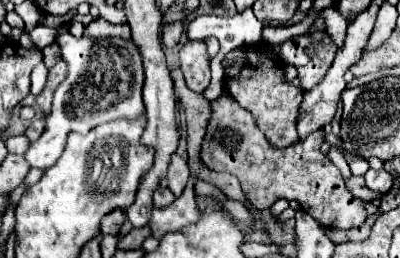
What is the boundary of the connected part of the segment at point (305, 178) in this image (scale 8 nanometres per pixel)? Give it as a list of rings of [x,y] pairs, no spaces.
[[[218,98],[212,102],[212,120],[210,120],[210,146],[212,158],[210,170],[234,174],[240,184],[246,200],[256,208],[270,208],[278,198],[298,200],[302,210],[306,210],[316,222],[330,228],[350,230],[366,220],[366,202],[362,198],[354,198],[342,180],[340,170],[322,154],[320,146],[324,142],[324,132],[316,130],[306,140],[288,146],[274,148],[266,136],[258,130],[252,114],[238,106],[234,98]]]

